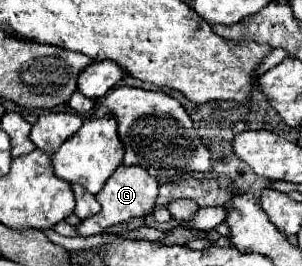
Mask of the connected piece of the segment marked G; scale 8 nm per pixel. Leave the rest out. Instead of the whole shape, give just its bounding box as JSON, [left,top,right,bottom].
[76,167,158,237]

